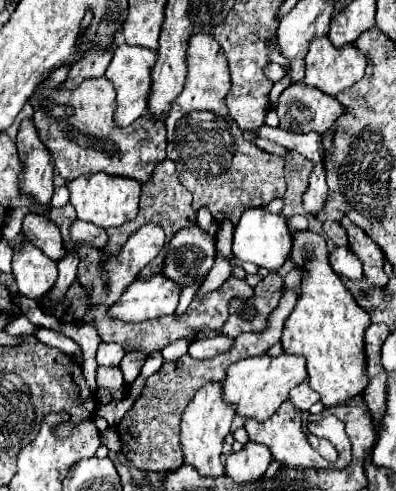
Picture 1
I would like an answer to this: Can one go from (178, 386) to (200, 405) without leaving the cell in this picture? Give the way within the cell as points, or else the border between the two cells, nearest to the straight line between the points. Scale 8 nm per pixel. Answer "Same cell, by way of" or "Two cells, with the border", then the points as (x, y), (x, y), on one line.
Two cells, with the border (184, 463), (179, 440), (183, 412), (201, 388), (210, 383), (221, 383)

